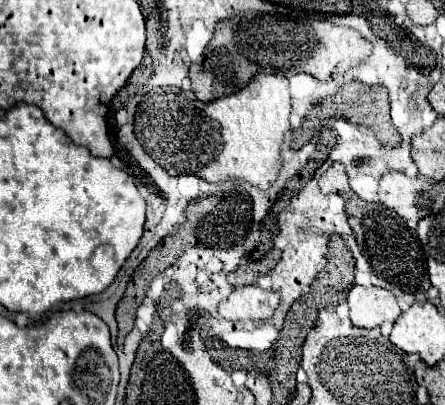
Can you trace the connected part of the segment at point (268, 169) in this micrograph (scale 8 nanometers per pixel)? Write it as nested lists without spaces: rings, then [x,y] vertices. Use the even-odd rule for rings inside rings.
[[[259,72],[251,78],[251,82],[245,88],[229,96],[217,98],[213,102],[203,102],[203,110],[207,110],[209,118],[213,120],[211,124],[215,126],[215,134],[219,134],[219,142],[215,142],[215,146],[225,146],[221,148],[221,156],[215,158],[211,158],[211,154],[215,154],[215,146],[203,146],[203,154],[199,156],[199,166],[205,166],[207,160],[205,166],[207,178],[225,180],[233,176],[233,178],[243,178],[259,188],[271,186],[281,166],[279,146],[283,142],[283,132],[289,128],[291,100],[289,100],[287,78],[277,72],[275,74]]]

